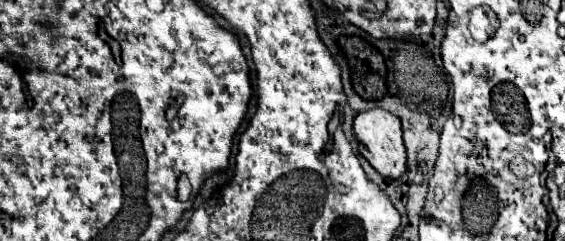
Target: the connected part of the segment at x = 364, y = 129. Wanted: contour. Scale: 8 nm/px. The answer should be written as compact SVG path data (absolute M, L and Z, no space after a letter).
M382 107L362 111L354 117L354 135L360 143L360 153L370 161L370 165L388 179L398 179L406 171L406 149L402 143L402 129L400 119L392 113L388 113Z

